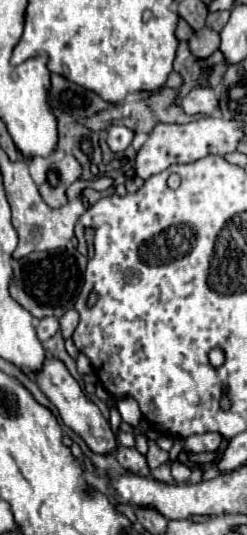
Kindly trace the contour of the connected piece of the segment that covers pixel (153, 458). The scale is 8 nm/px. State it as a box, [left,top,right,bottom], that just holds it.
[147,439,169,469]

